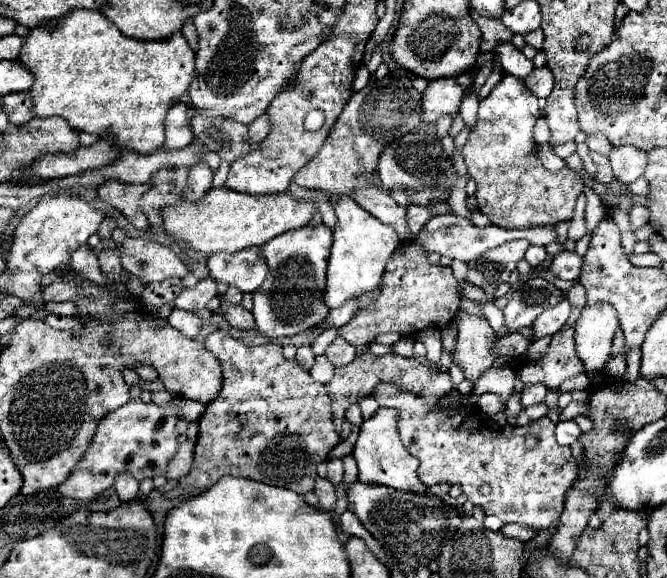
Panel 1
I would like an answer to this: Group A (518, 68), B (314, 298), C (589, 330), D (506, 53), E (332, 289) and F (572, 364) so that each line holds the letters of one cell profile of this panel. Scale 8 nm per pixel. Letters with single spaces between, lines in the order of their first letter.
A D
B
C
E
F

